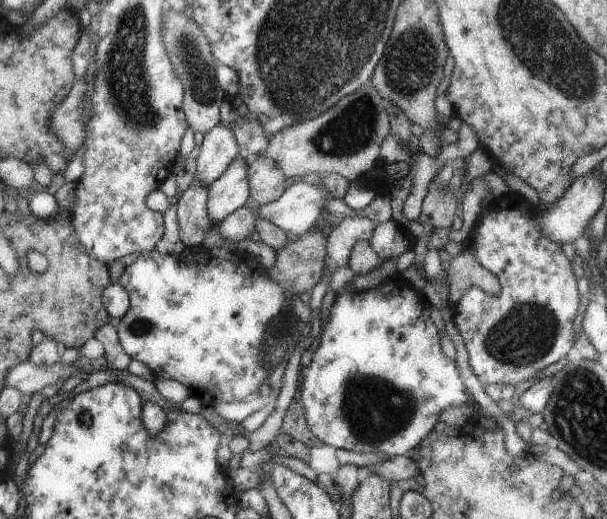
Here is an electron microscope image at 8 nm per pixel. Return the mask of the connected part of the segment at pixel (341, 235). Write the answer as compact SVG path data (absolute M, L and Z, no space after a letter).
M345 216L327 238L326 277L343 267L350 258L353 245L359 240L370 240L376 227L368 217Z

